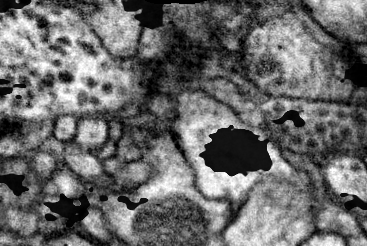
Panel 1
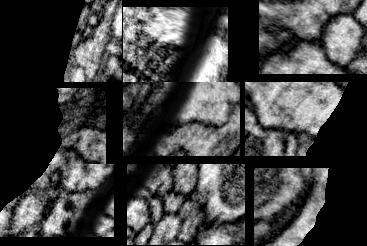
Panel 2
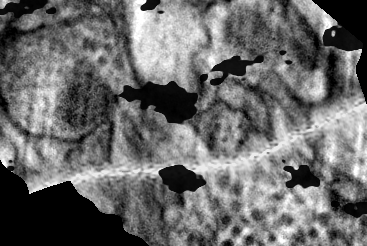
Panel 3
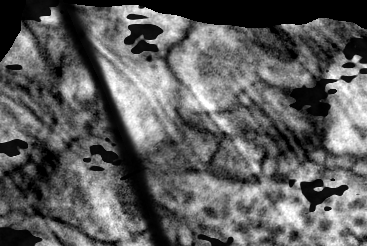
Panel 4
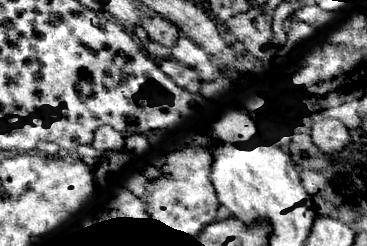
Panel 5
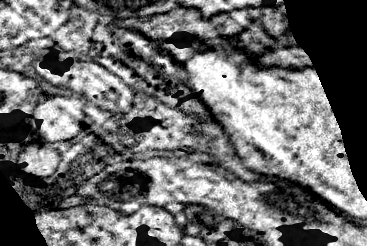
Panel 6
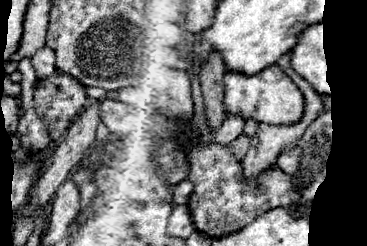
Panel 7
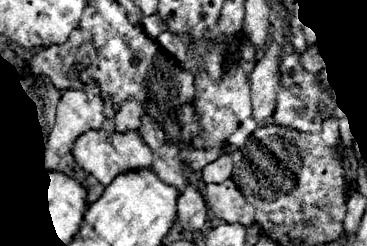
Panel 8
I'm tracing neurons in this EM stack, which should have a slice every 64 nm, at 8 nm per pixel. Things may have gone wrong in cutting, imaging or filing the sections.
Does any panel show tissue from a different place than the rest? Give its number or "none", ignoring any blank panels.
6

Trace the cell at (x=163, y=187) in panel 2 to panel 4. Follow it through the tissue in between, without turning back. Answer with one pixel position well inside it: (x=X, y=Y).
(x=245, y=160)

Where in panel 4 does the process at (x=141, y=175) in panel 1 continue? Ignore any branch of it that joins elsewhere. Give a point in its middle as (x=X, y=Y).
(x=221, y=123)

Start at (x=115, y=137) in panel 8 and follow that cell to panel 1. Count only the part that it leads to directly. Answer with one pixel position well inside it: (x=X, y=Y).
(x=167, y=220)

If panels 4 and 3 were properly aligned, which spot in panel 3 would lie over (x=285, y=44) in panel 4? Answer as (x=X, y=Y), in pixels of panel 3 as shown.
(x=315, y=51)

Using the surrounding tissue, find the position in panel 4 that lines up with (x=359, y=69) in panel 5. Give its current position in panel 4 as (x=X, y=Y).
(x=56, y=160)

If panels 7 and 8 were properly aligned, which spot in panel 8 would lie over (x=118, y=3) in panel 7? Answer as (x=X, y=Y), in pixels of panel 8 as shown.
(x=276, y=211)

